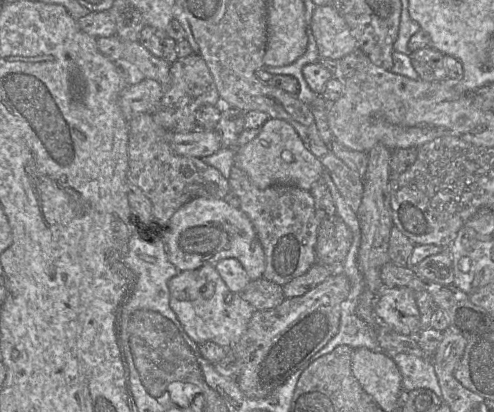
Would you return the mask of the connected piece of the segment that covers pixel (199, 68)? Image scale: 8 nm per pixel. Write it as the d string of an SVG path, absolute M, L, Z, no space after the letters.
M196 53L180 58L170 66L169 81L159 105L152 111L154 122L173 133L191 132L197 128L195 114L203 105L221 106L220 96L214 79L204 59Z

